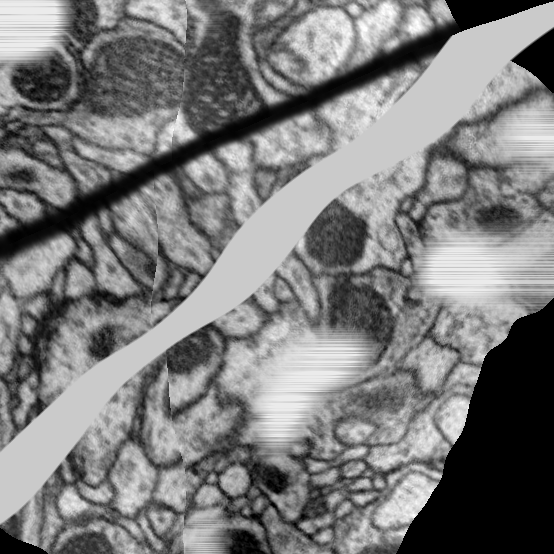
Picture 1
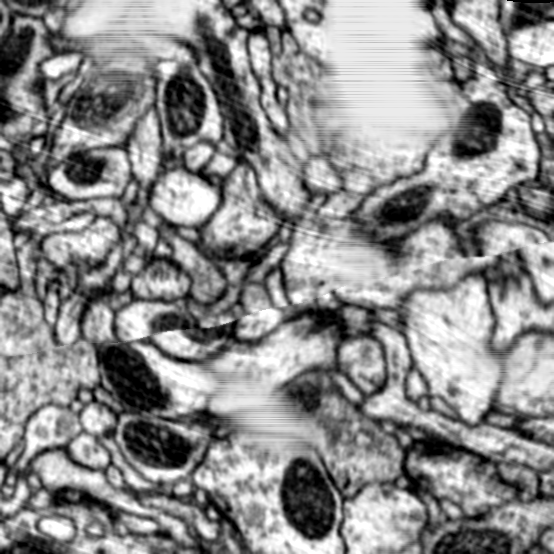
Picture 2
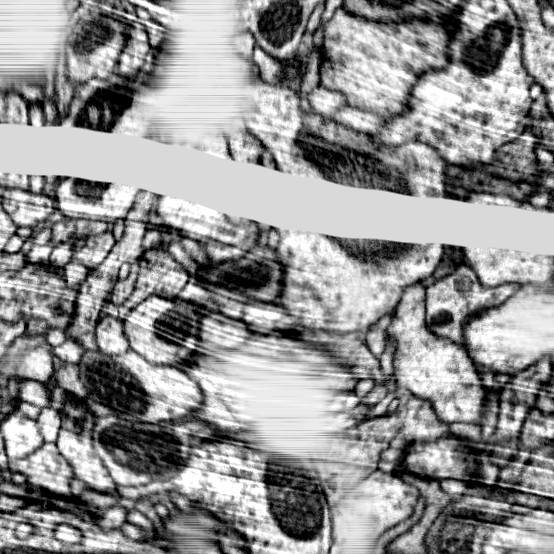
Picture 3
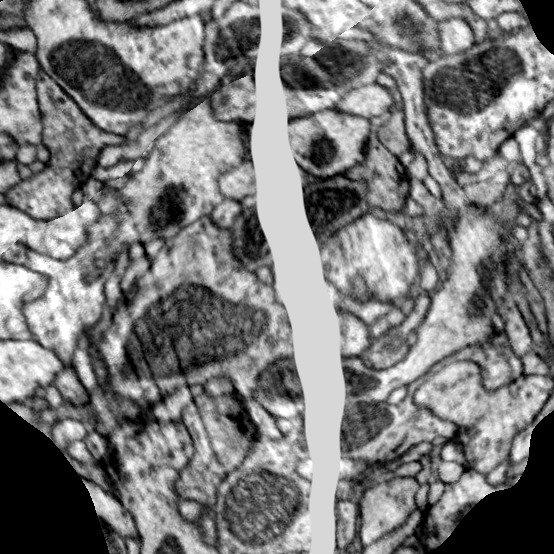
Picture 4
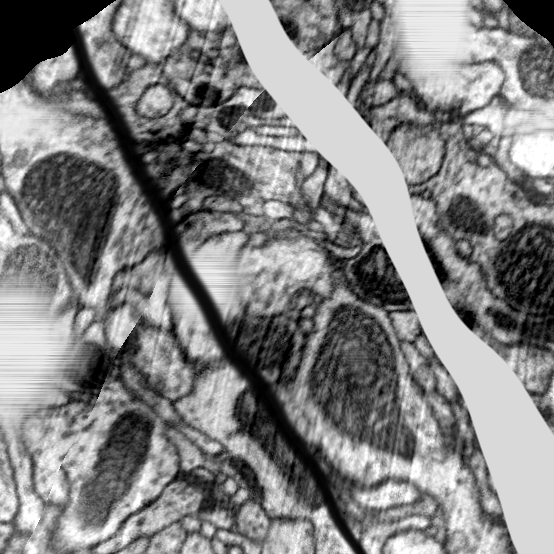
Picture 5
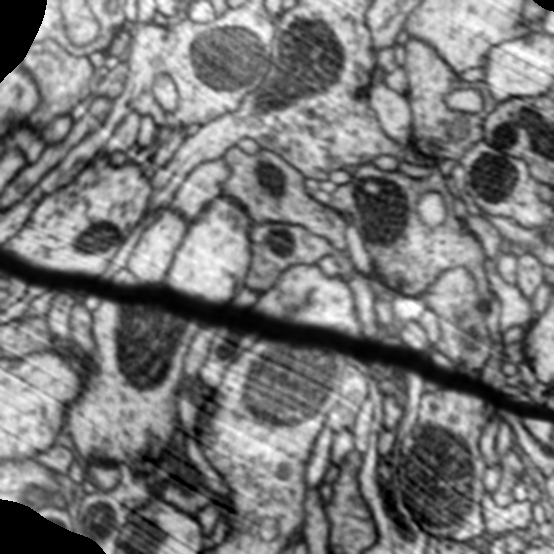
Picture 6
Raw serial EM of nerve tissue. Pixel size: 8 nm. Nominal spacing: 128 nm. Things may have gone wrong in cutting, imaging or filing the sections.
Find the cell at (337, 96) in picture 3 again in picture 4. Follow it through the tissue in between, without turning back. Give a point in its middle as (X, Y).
(213, 387)

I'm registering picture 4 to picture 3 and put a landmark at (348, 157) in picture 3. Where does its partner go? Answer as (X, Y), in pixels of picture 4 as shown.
(211, 335)

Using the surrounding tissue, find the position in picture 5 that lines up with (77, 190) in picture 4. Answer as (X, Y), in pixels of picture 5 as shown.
(240, 490)

